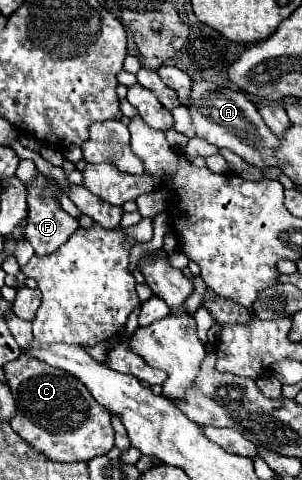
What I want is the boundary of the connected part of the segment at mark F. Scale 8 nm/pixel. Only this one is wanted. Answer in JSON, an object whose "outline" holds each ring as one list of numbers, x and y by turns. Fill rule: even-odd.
{"outline":[[37,173,37,177,33,179,31,185,27,185,27,201,29,201,29,215,27,215,27,223,23,227,23,239,27,239,31,243,31,247,35,249,35,255,45,257,49,255,49,251,57,251,77,229,79,229,79,221,73,219,69,213,65,213,59,205,57,197,45,197,43,191,47,187,55,185,59,193,65,193,65,187,55,183,51,177]]}

